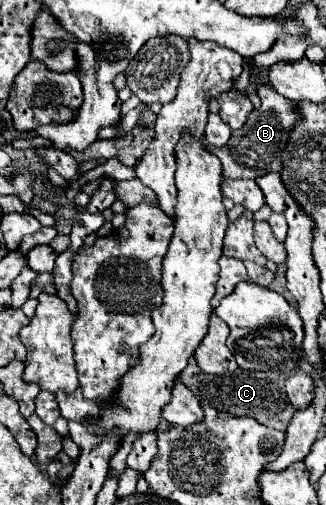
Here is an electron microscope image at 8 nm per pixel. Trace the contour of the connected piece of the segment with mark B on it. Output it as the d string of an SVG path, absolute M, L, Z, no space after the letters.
M261 84L257 88L257 96L261 98L261 108L249 114L245 126L235 130L231 134L231 140L223 148L205 146L221 160L223 180L257 180L267 172L281 172L281 158L283 148L287 148L287 136L291 134L291 128L295 128L295 124L303 120L303 116L297 112L297 104L287 100L285 96L279 96L279 92L275 92L275 88L271 88L269 84Z

